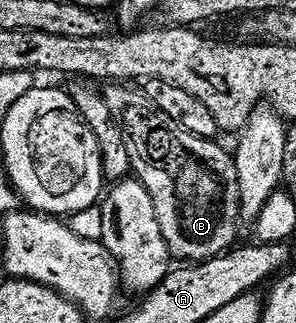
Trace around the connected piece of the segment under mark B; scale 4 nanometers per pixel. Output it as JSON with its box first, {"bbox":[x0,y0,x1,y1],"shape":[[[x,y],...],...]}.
{"bbox":[103,84,243,263],"shape":[[[108,84],[103,90],[105,102],[111,115],[119,123],[124,132],[128,155],[132,161],[134,176],[147,187],[152,202],[155,203],[159,225],[169,244],[170,254],[174,258],[182,257],[182,262],[196,263],[209,261],[229,252],[238,244],[237,236],[241,233],[243,218],[241,215],[241,196],[239,195],[239,171],[237,158],[216,140],[199,135],[191,135],[191,131],[183,131],[171,115],[166,115],[151,103],[148,94],[137,92],[133,87],[121,84]]]}

